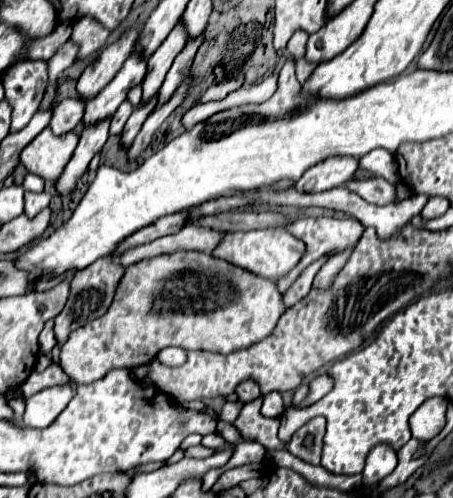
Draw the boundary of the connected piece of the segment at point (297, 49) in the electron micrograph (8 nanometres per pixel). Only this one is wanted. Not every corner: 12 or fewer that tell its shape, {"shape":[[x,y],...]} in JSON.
{"shape":[[302,30],[286,46],[288,58],[302,60],[306,54],[308,34]]}

